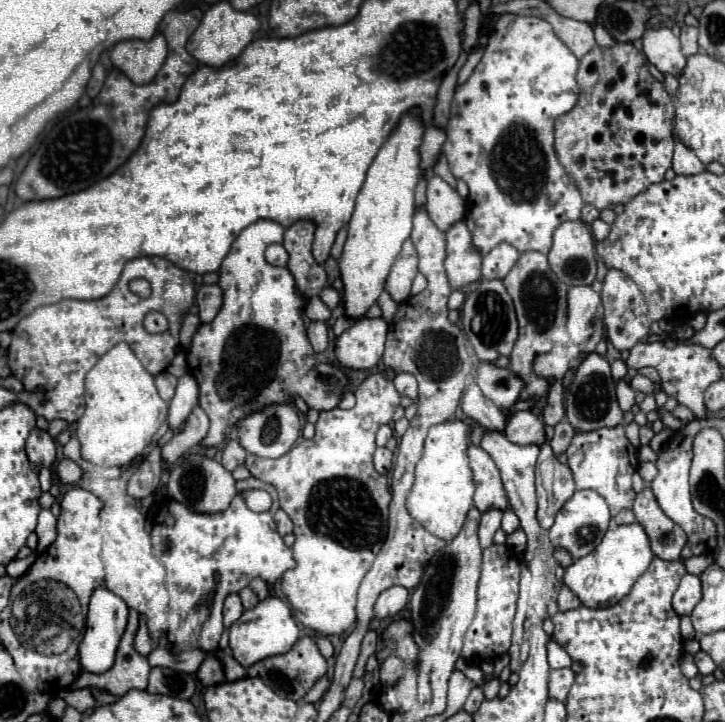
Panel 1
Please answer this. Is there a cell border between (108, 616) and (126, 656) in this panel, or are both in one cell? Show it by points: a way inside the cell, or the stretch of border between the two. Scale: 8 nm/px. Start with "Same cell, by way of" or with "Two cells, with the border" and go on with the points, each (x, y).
Two cells, with the border (83, 671), (103, 674), (113, 666), (117, 647), (126, 631), (129, 609)

